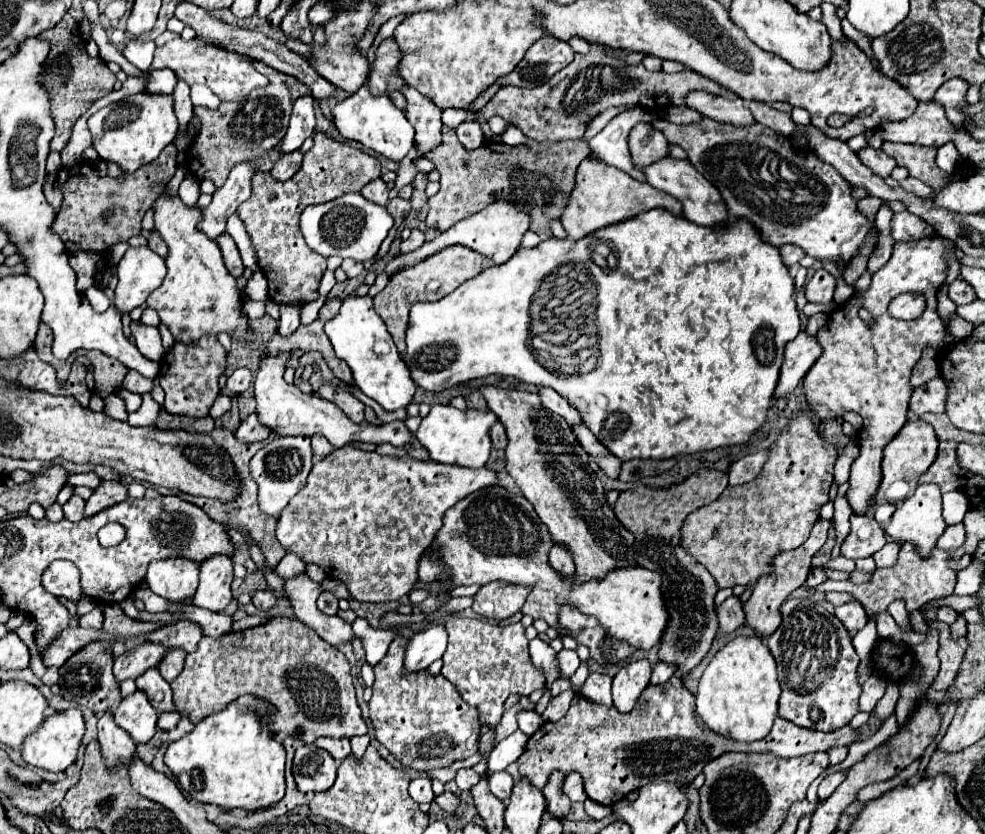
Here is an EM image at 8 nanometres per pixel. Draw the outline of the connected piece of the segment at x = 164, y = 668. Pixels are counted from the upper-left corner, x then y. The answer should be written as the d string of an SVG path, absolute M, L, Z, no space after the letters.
M170 649L170 653L166 653L162 657L158 671L168 683L180 675L180 671L184 667L184 657L186 657L186 653L178 653L178 649Z

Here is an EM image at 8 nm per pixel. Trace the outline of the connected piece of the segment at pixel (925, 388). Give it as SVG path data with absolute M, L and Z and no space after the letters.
M942 377L930 379L928 383L914 389L910 399L910 413L922 417L924 413L944 413L946 411L948 387Z

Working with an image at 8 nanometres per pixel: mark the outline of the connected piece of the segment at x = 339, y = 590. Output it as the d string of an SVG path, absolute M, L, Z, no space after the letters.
M326 577L326 579L322 581L322 585L324 585L326 591L334 593L338 599L348 599L348 601L352 601L352 595L348 593L348 589L346 589L346 585L344 585L342 581L332 579L332 577Z

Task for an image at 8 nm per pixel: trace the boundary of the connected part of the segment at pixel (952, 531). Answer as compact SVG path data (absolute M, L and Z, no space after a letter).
M958 523L958 525L948 525L946 531L938 537L938 549L944 549L944 551L954 551L958 549L958 545L964 543L964 525Z

